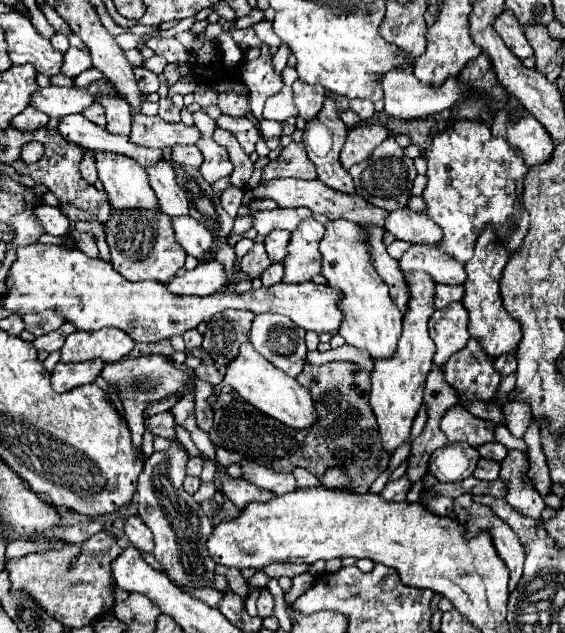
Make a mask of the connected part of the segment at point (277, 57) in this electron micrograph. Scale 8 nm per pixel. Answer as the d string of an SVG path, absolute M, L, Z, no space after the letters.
M282 44L280 48L278 48L278 52L274 54L274 72L282 72L284 70L284 66L286 66L286 60L288 60L288 54L290 54L290 50L286 48L286 44Z

